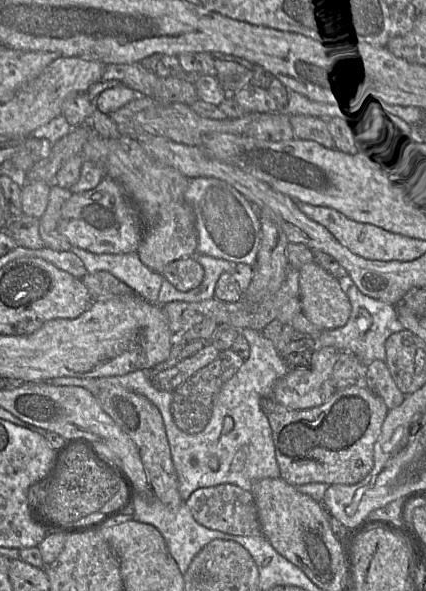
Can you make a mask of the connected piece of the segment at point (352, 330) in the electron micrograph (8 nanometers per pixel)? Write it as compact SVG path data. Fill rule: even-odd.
M354 278L343 279L353 300L351 315L346 324L322 330L317 336L318 346L334 346L339 351L350 351L361 358L365 364L374 360L386 361L386 340L394 332L404 327L395 302L386 296L372 294L365 291ZM361 306L366 306L373 316L373 323L367 331L360 331L358 327L358 313Z

